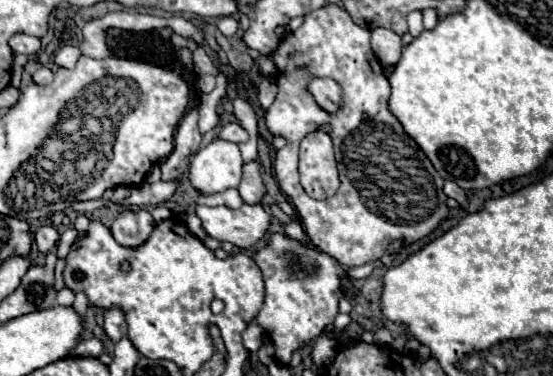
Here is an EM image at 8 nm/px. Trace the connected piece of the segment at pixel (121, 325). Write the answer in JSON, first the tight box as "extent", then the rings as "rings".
{"extent":[103,307,127,343],"rings":[[[111,307],[105,311],[103,329],[105,329],[105,335],[113,339],[115,343],[127,335],[127,321],[125,321],[125,313],[121,311],[121,307]]]}

